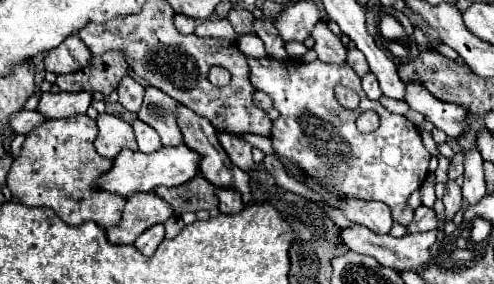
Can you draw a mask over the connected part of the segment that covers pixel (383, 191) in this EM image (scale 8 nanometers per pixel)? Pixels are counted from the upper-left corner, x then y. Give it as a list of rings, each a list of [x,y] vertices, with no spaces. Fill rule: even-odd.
[[[270,57],[252,59],[252,85],[268,93],[280,111],[270,141],[286,171],[292,167],[298,169],[298,173],[290,171],[290,175],[298,179],[316,179],[338,201],[384,201],[392,211],[394,223],[408,225],[412,221],[414,209],[408,207],[408,197],[424,183],[432,155],[424,147],[416,125],[402,115],[386,111],[380,101],[370,101],[360,85],[360,77],[348,65],[338,67],[322,61],[278,63]],[[336,85],[350,87],[360,95],[362,101],[356,115],[336,101]],[[368,109],[380,115],[380,127],[372,133],[360,133],[356,129],[356,119]]]

